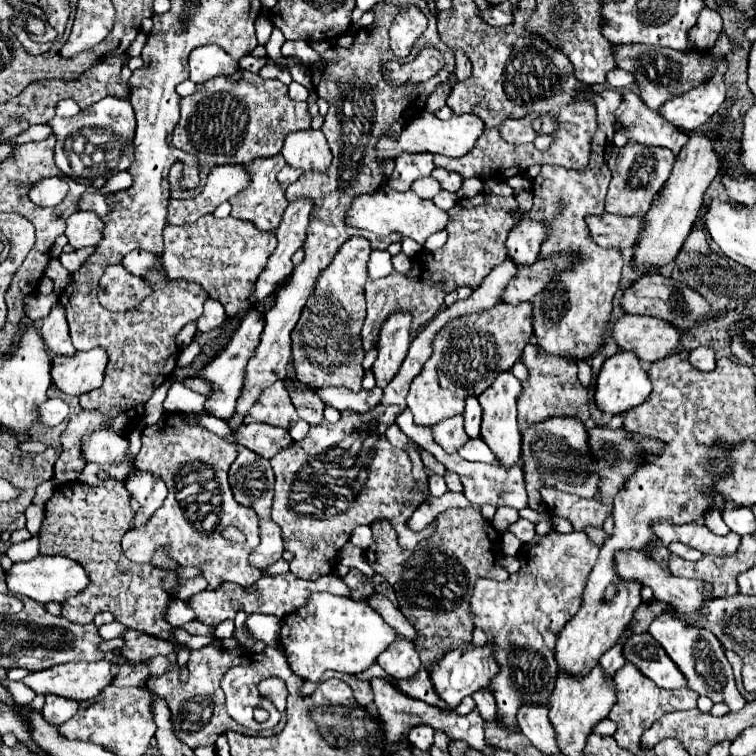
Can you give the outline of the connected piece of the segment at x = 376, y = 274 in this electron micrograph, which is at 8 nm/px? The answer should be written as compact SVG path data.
M372 251L370 261L368 261L368 277L370 279L384 279L392 273L392 263L390 263L390 253L388 251Z

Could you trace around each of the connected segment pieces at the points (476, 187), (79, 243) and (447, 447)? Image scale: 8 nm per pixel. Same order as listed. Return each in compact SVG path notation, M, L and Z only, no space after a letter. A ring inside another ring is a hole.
M479 178L464 179L460 189L457 191L459 198L470 198L483 193L483 181Z
M76 211L66 221L66 237L74 249L98 245L102 231L104 223L94 211Z
M454 415L446 421L440 421L438 425L432 427L432 435L436 441L442 441L444 451L456 453L468 441L468 435L464 431L464 417Z

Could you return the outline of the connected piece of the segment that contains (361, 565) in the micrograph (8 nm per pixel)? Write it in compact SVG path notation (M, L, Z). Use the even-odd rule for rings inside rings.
M350 541L341 549L338 555L338 563L349 564L350 567L356 567L356 569L360 569L366 577L372 577L372 575L374 575L372 567L370 567L366 559L365 552Z

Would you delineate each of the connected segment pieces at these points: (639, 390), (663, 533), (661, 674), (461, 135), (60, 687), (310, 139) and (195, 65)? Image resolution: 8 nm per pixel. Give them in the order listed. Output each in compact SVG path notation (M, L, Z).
M620 351L614 357L610 357L604 365L602 371L596 379L596 405L604 411L604 413L626 413L628 409L640 405L646 401L646 397L652 391L652 383L648 379L648 371L642 367L640 359L636 355L632 355L632 351Z
M659 521L652 523L654 533L658 533L660 541L664 546L672 542L684 543L688 547L698 549L704 555L726 555L734 553L740 545L740 535L728 533L724 537L714 535L708 527L700 523L688 523L688 525L670 525L668 521Z
M650 633L632 635L624 643L626 661L634 663L648 679L652 679L662 689L682 689L688 687L684 673L676 663L662 651L662 645Z
M420 113L416 119L408 121L396 139L388 139L382 137L376 145L378 151L378 159L388 159L388 157L398 157L402 151L410 151L410 153L442 153L448 157L462 157L468 151L472 151L472 147L476 145L476 139L484 133L484 121L478 115L454 115L448 121L442 121L438 117L432 117L430 113Z
M78 661L28 673L22 679L22 683L26 683L34 693L88 701L96 697L106 685L110 685L114 675L116 667L110 661L94 661L94 663Z
M296 131L290 133L284 141L282 155L290 167L302 171L318 171L326 173L332 163L332 153L328 151L328 143L322 131Z
M204 45L196 47L190 53L190 81L194 83L206 83L208 79L216 75L232 75L238 71L238 63L216 45Z

